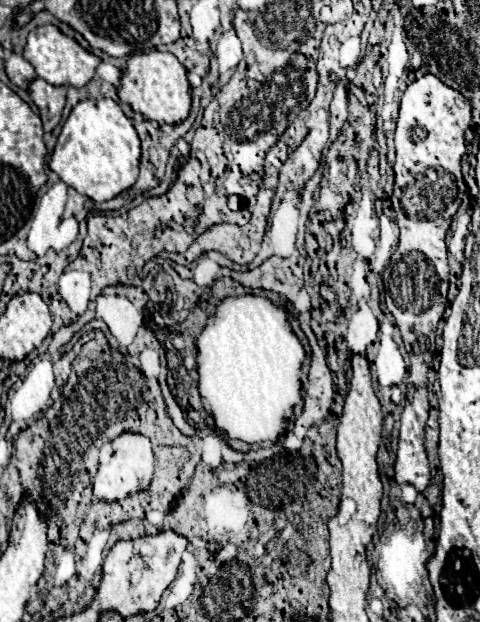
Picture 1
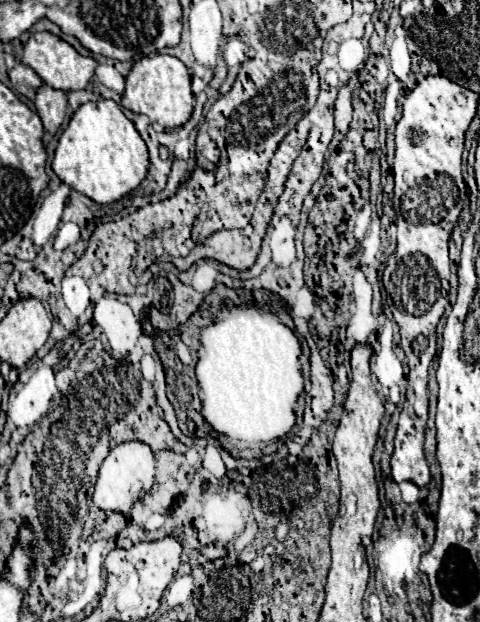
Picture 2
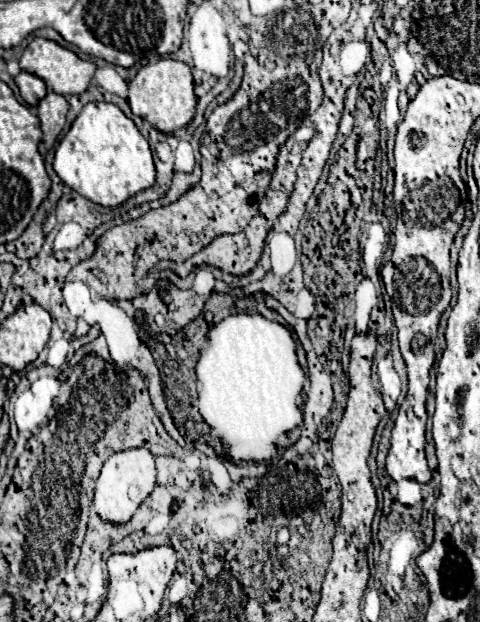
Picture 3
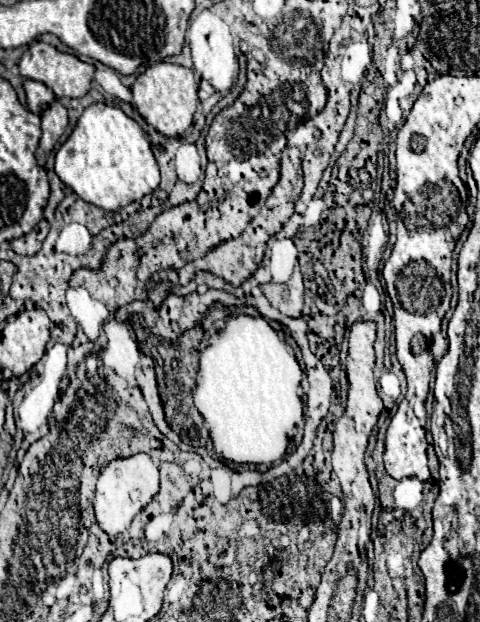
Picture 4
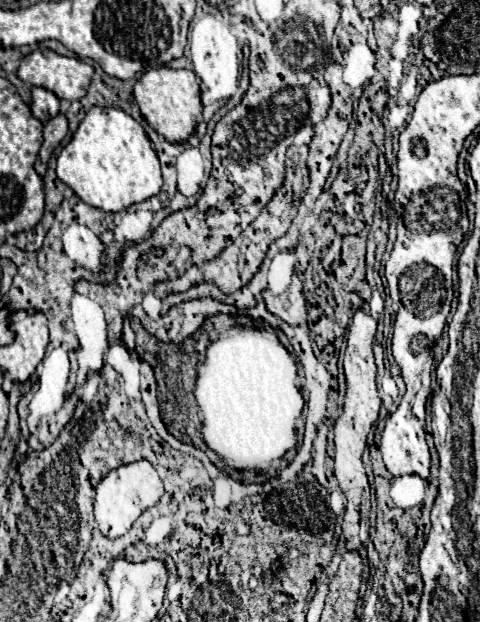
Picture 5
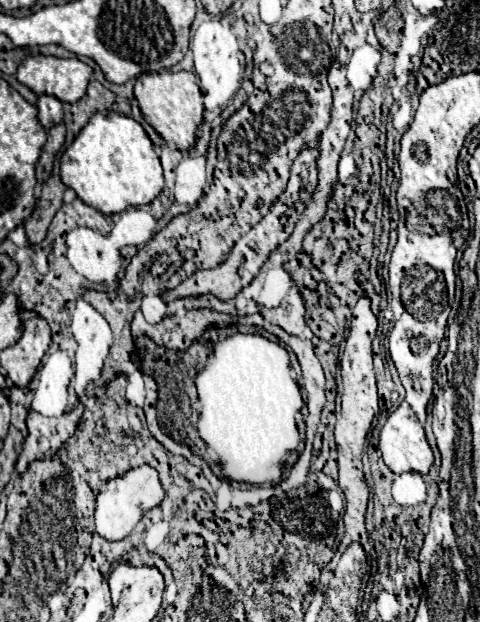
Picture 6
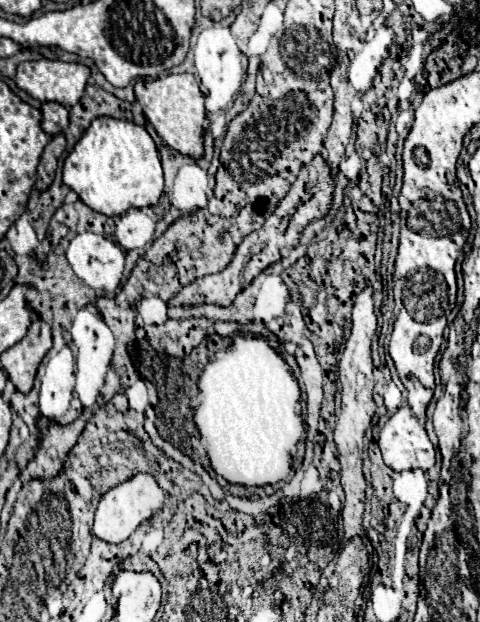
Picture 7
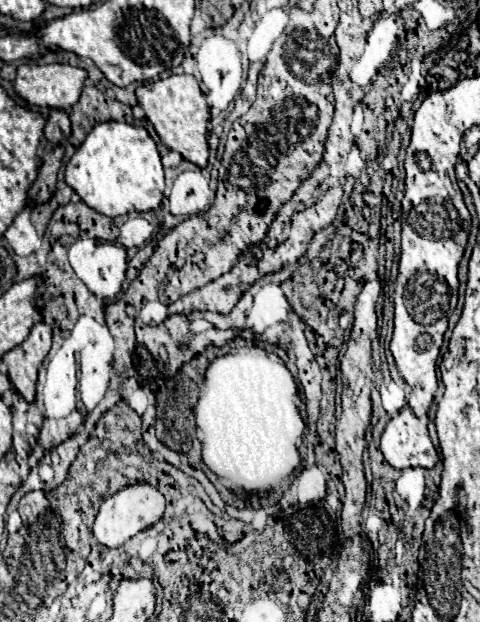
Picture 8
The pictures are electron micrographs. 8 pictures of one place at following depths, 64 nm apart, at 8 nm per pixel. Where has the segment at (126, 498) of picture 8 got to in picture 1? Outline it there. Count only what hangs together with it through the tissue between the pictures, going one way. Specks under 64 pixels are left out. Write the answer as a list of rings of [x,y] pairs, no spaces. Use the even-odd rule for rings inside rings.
[[[122,432],[116,440],[112,440],[112,460],[108,464],[100,464],[94,476],[94,496],[100,500],[120,500],[134,492],[146,490],[152,480],[152,442],[148,436],[140,436],[138,432]]]

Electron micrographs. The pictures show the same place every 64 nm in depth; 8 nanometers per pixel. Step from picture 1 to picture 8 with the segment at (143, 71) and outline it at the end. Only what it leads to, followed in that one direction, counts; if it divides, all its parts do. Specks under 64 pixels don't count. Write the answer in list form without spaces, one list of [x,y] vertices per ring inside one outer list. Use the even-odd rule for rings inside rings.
[[[172,74],[150,86],[142,84],[136,88],[136,98],[138,98],[138,104],[144,108],[148,122],[154,126],[156,134],[160,136],[160,142],[170,150],[180,152],[182,158],[190,160],[192,164],[204,168],[208,162],[210,112],[208,112],[206,96],[202,94],[196,78],[190,74],[182,74],[182,76]]]

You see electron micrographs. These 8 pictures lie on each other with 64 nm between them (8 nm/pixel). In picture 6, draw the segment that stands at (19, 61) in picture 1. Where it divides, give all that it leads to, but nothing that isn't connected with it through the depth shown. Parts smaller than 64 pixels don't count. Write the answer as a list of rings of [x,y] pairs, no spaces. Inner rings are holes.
[[[38,96],[38,120],[44,128],[50,128],[58,122],[62,122],[62,102],[54,96]]]

